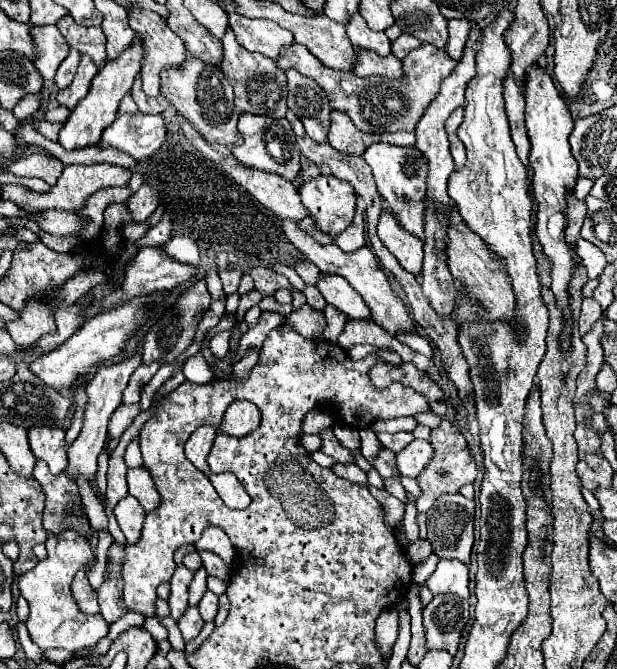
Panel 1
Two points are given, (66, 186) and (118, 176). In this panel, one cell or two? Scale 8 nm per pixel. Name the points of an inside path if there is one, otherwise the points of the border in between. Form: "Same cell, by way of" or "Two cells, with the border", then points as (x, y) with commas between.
Same cell, by way of (94, 180)

